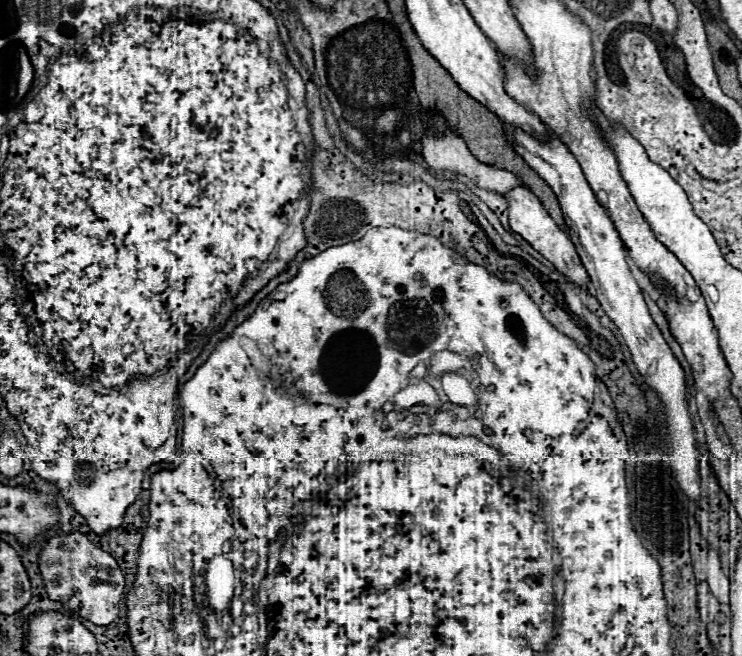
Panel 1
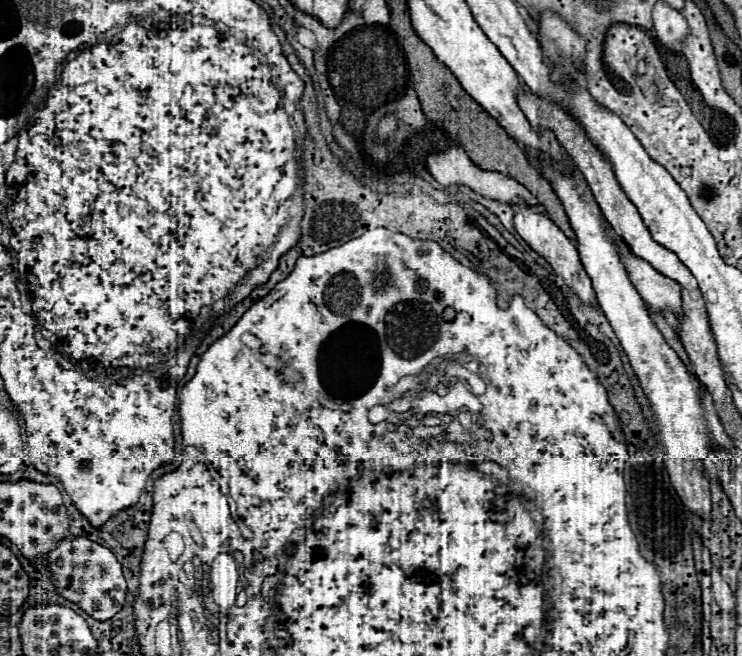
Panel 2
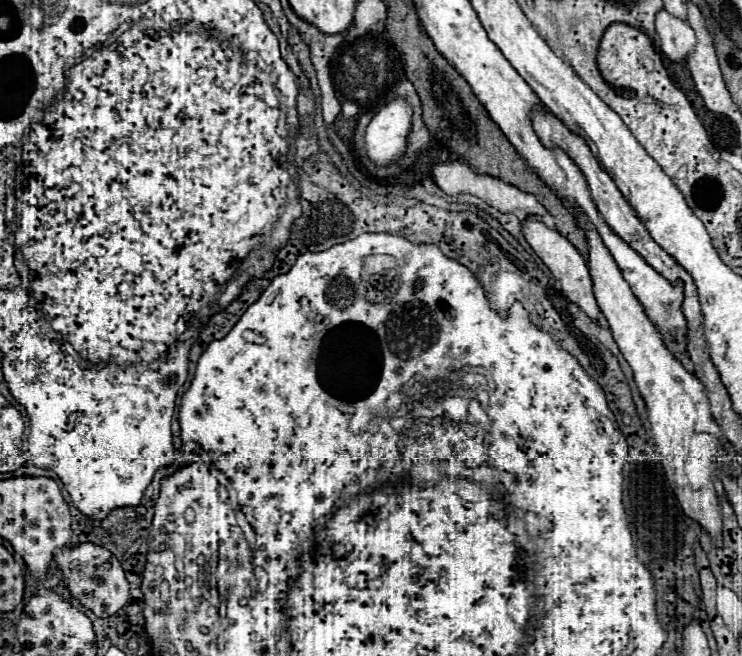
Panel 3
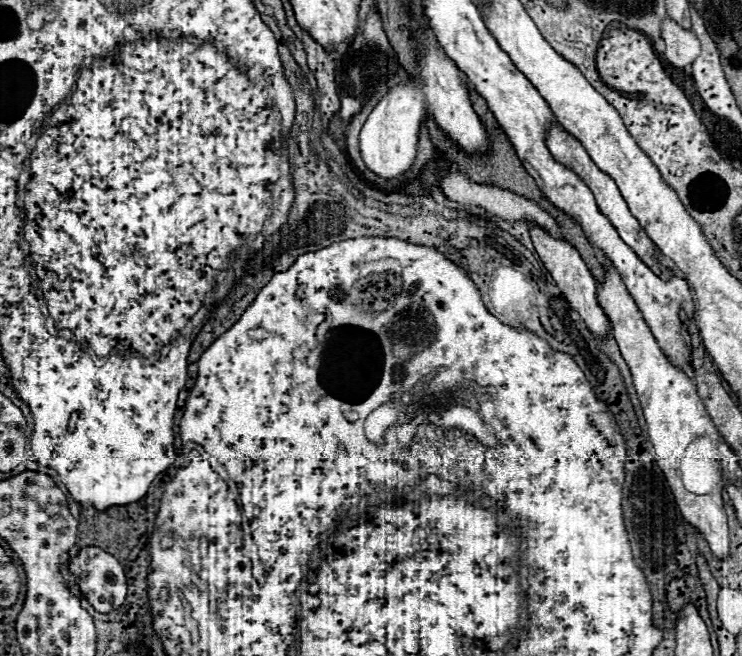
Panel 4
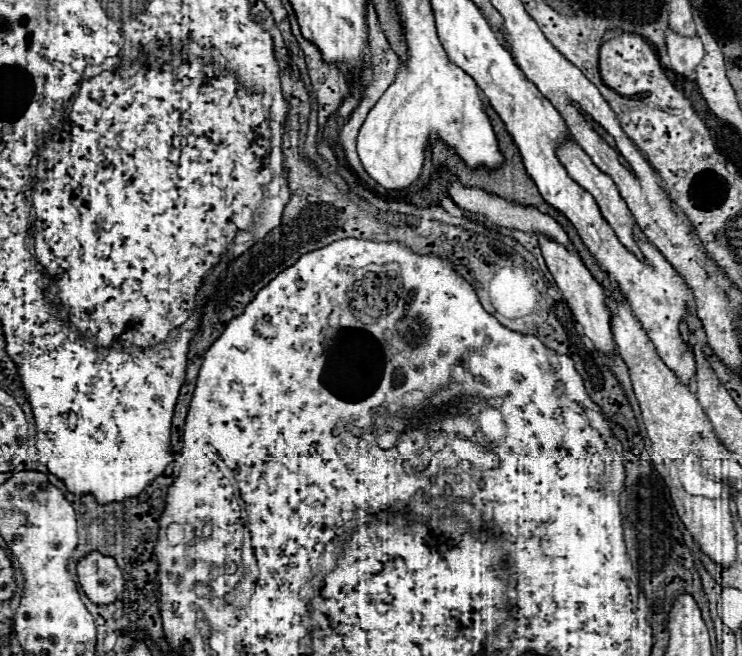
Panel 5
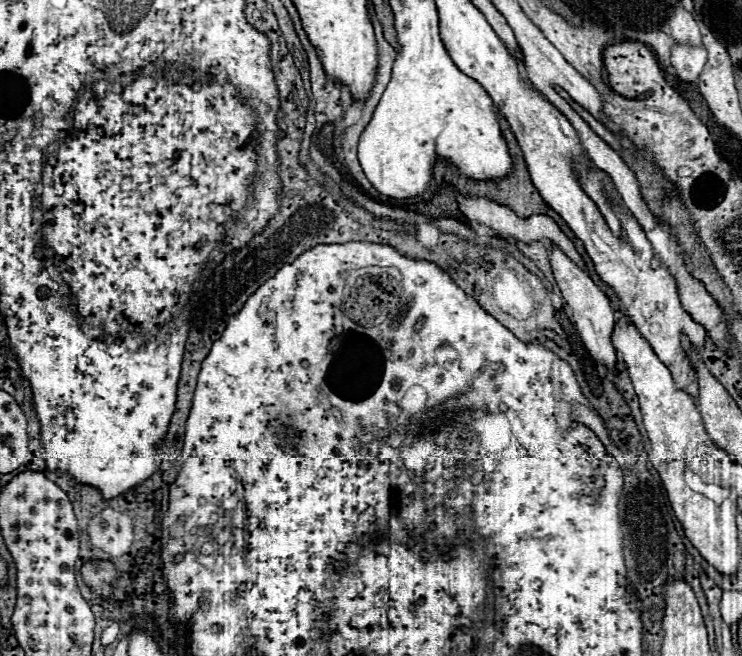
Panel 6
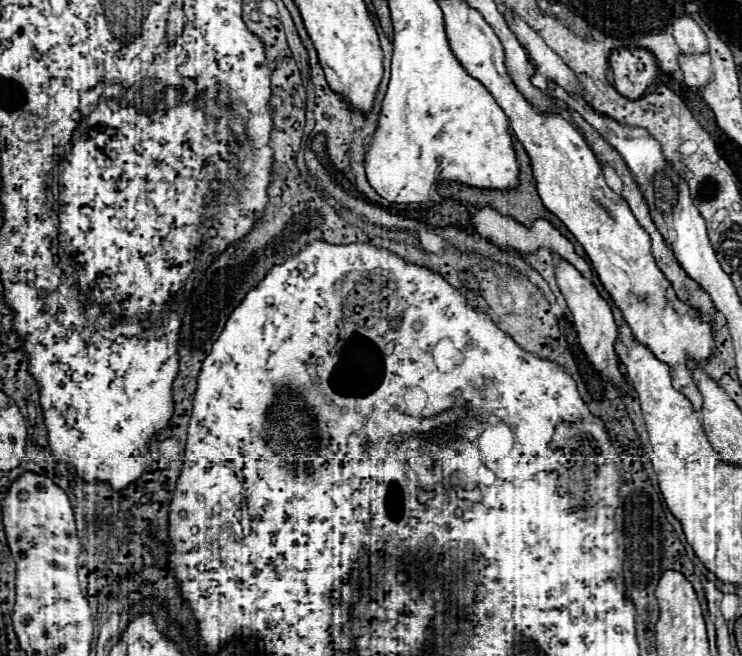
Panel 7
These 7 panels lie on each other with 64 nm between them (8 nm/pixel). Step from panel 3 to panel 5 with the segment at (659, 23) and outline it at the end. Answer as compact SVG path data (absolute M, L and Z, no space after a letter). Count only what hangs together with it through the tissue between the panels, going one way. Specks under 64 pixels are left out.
M666 30L666 46L668 46L668 58L674 72L682 76L692 76L694 68L702 62L704 48L698 38L686 38L678 36L672 30Z

